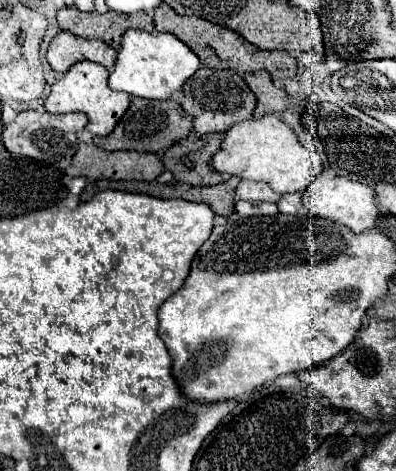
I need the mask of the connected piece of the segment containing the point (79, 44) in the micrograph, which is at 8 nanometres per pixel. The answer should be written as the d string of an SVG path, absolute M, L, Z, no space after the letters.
M59 32L47 50L47 60L51 68L61 74L81 60L97 62L111 72L115 66L115 58L117 50L111 48L109 44L101 40L85 40L71 32Z

